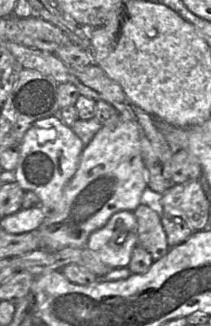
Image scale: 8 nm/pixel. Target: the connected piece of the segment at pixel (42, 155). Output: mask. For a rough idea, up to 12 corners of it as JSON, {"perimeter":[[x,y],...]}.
{"perimeter":[[59,115],[21,143],[16,183],[54,210],[84,144]]}

